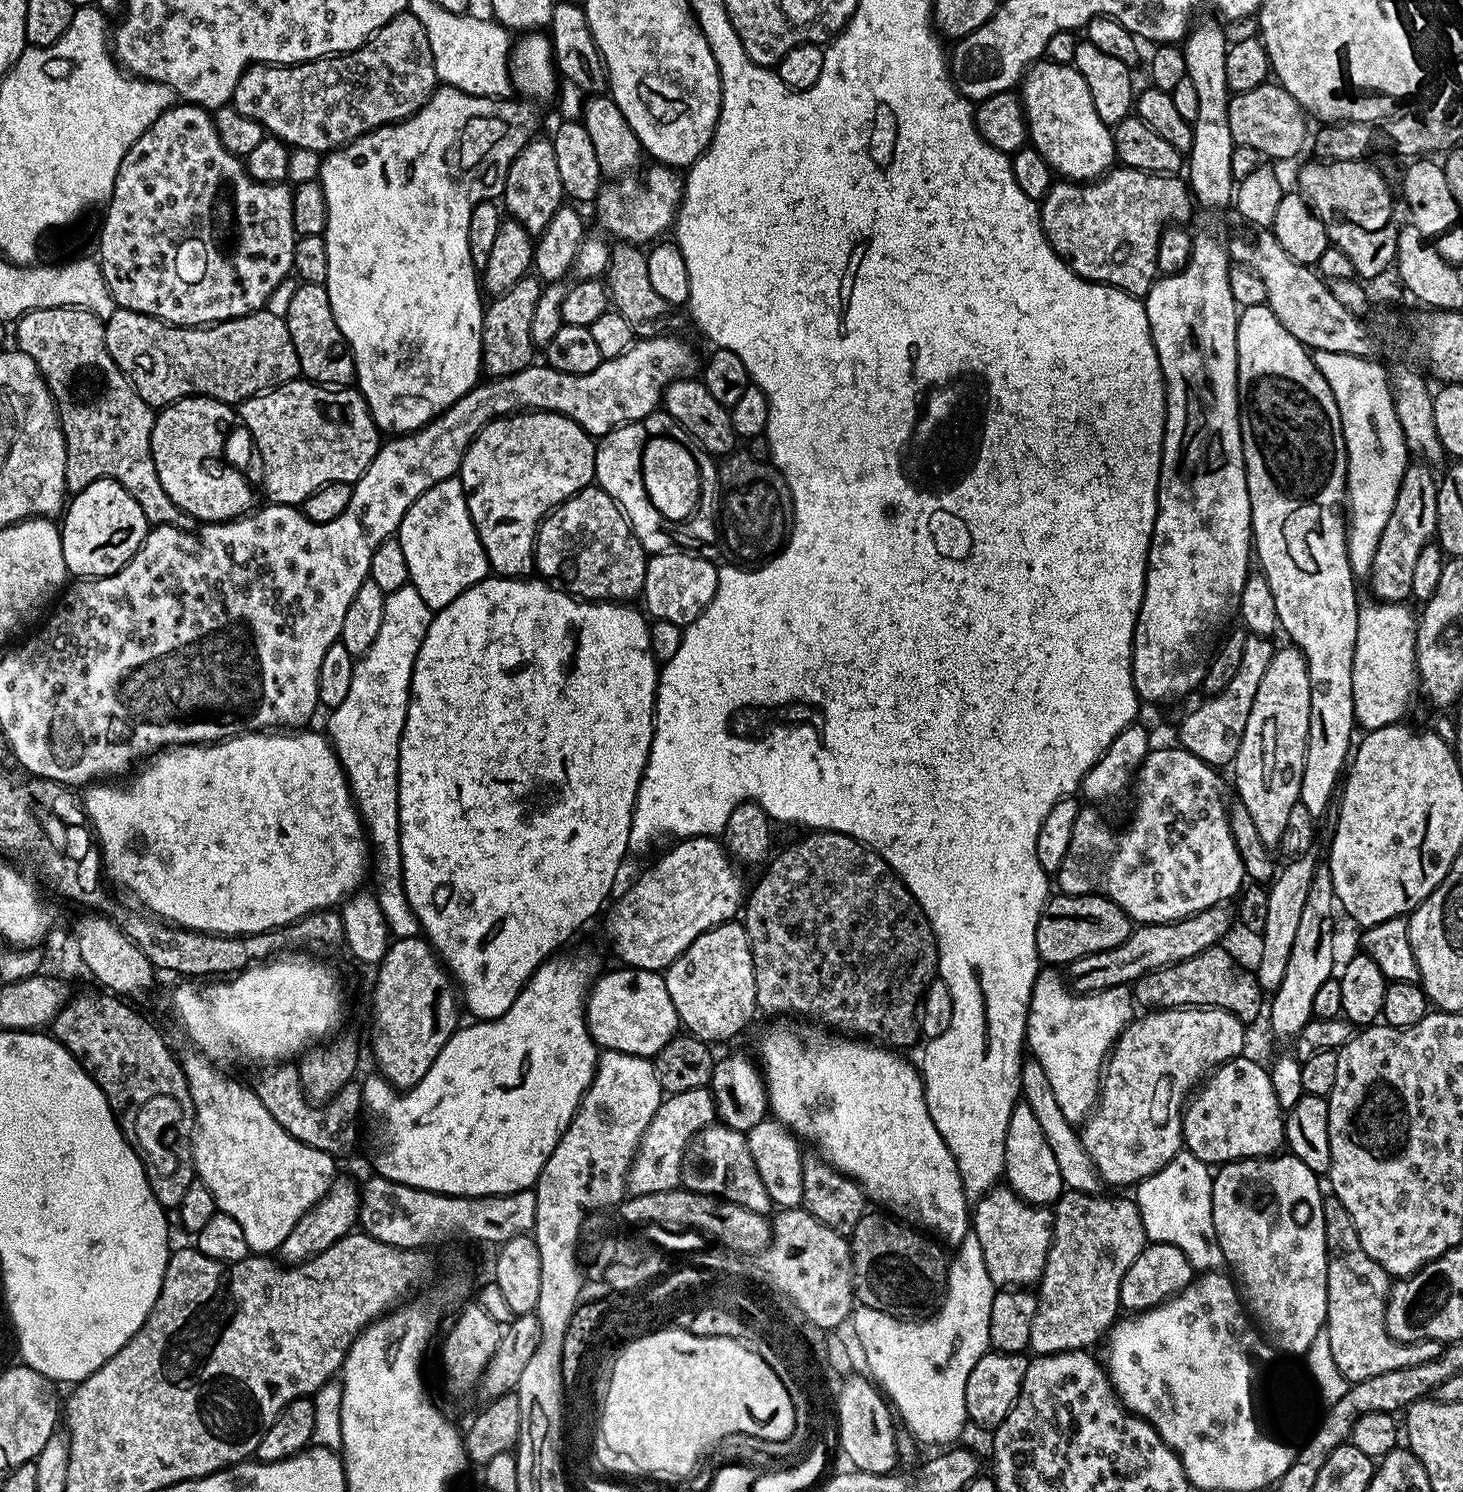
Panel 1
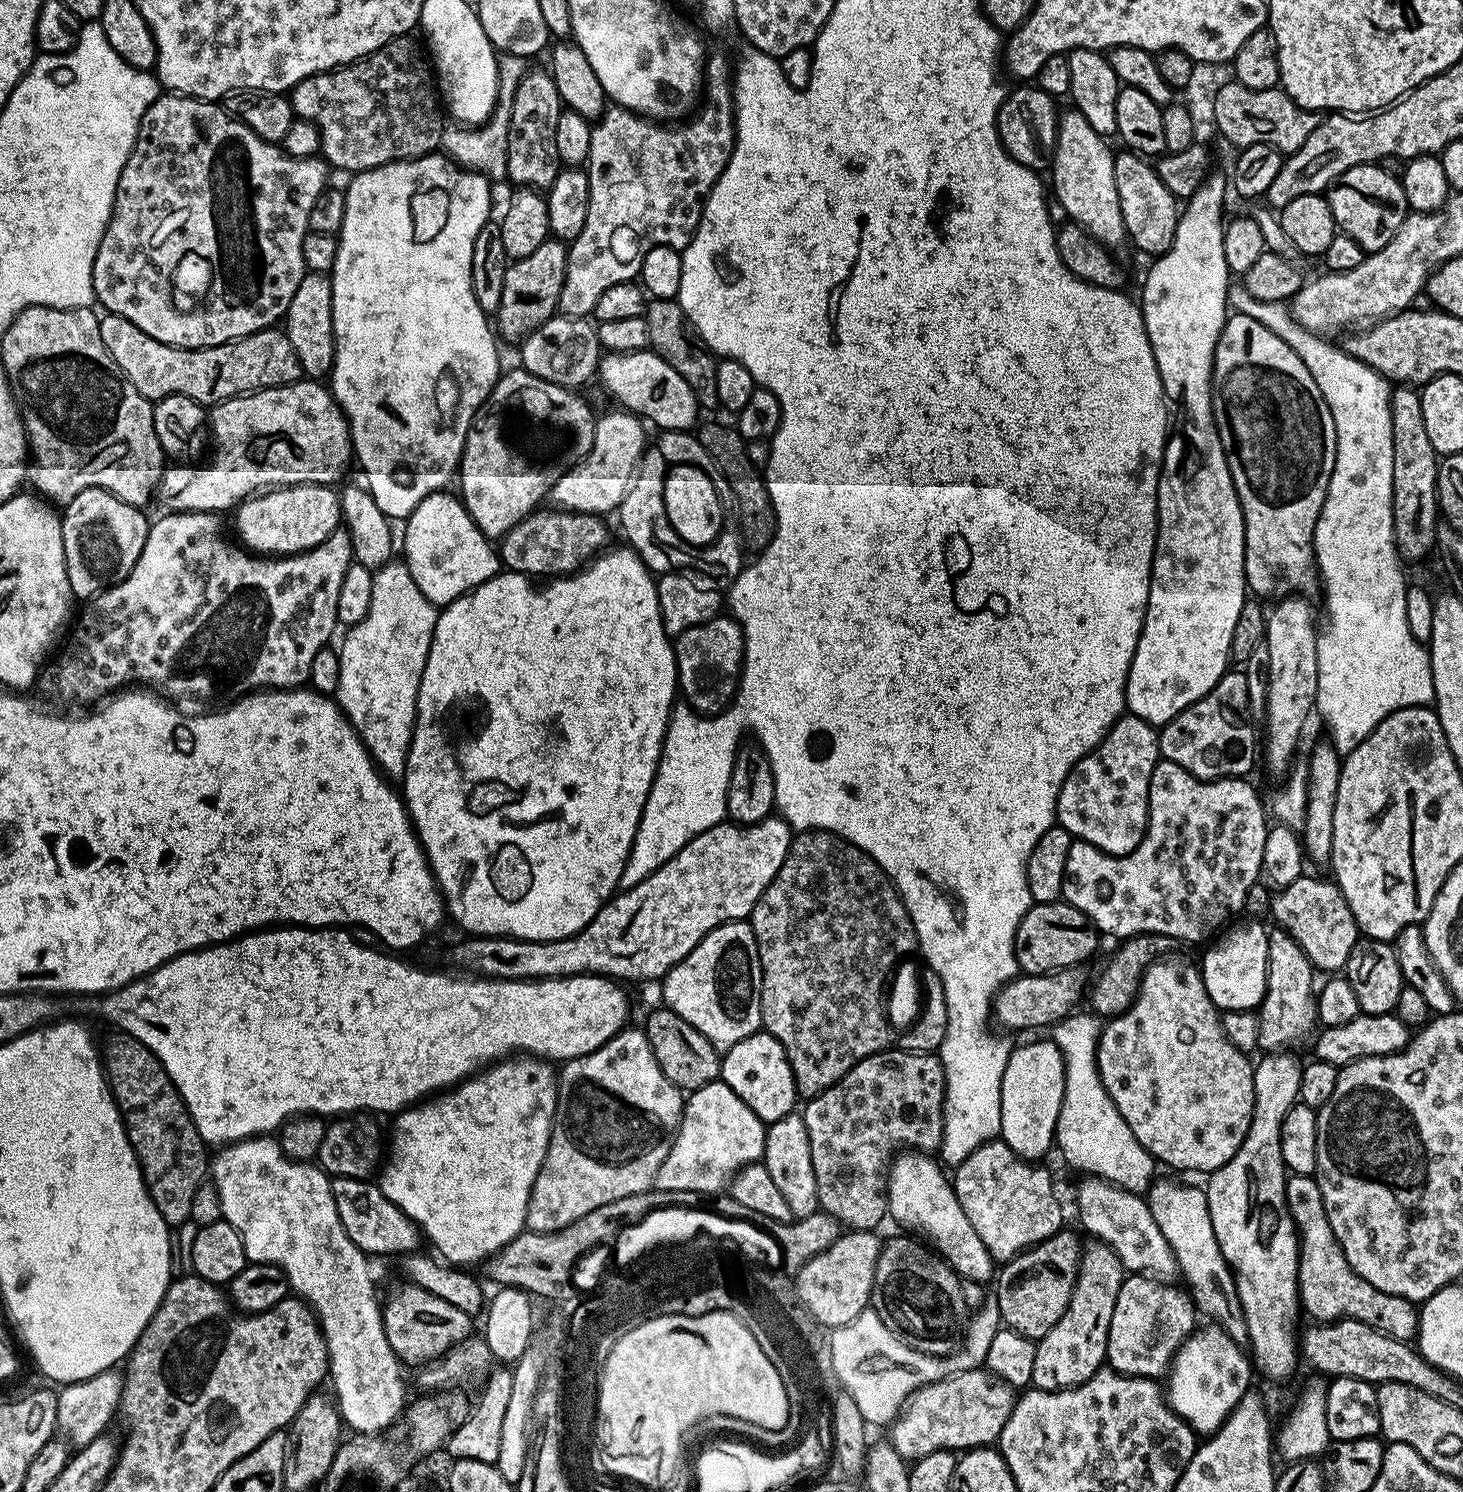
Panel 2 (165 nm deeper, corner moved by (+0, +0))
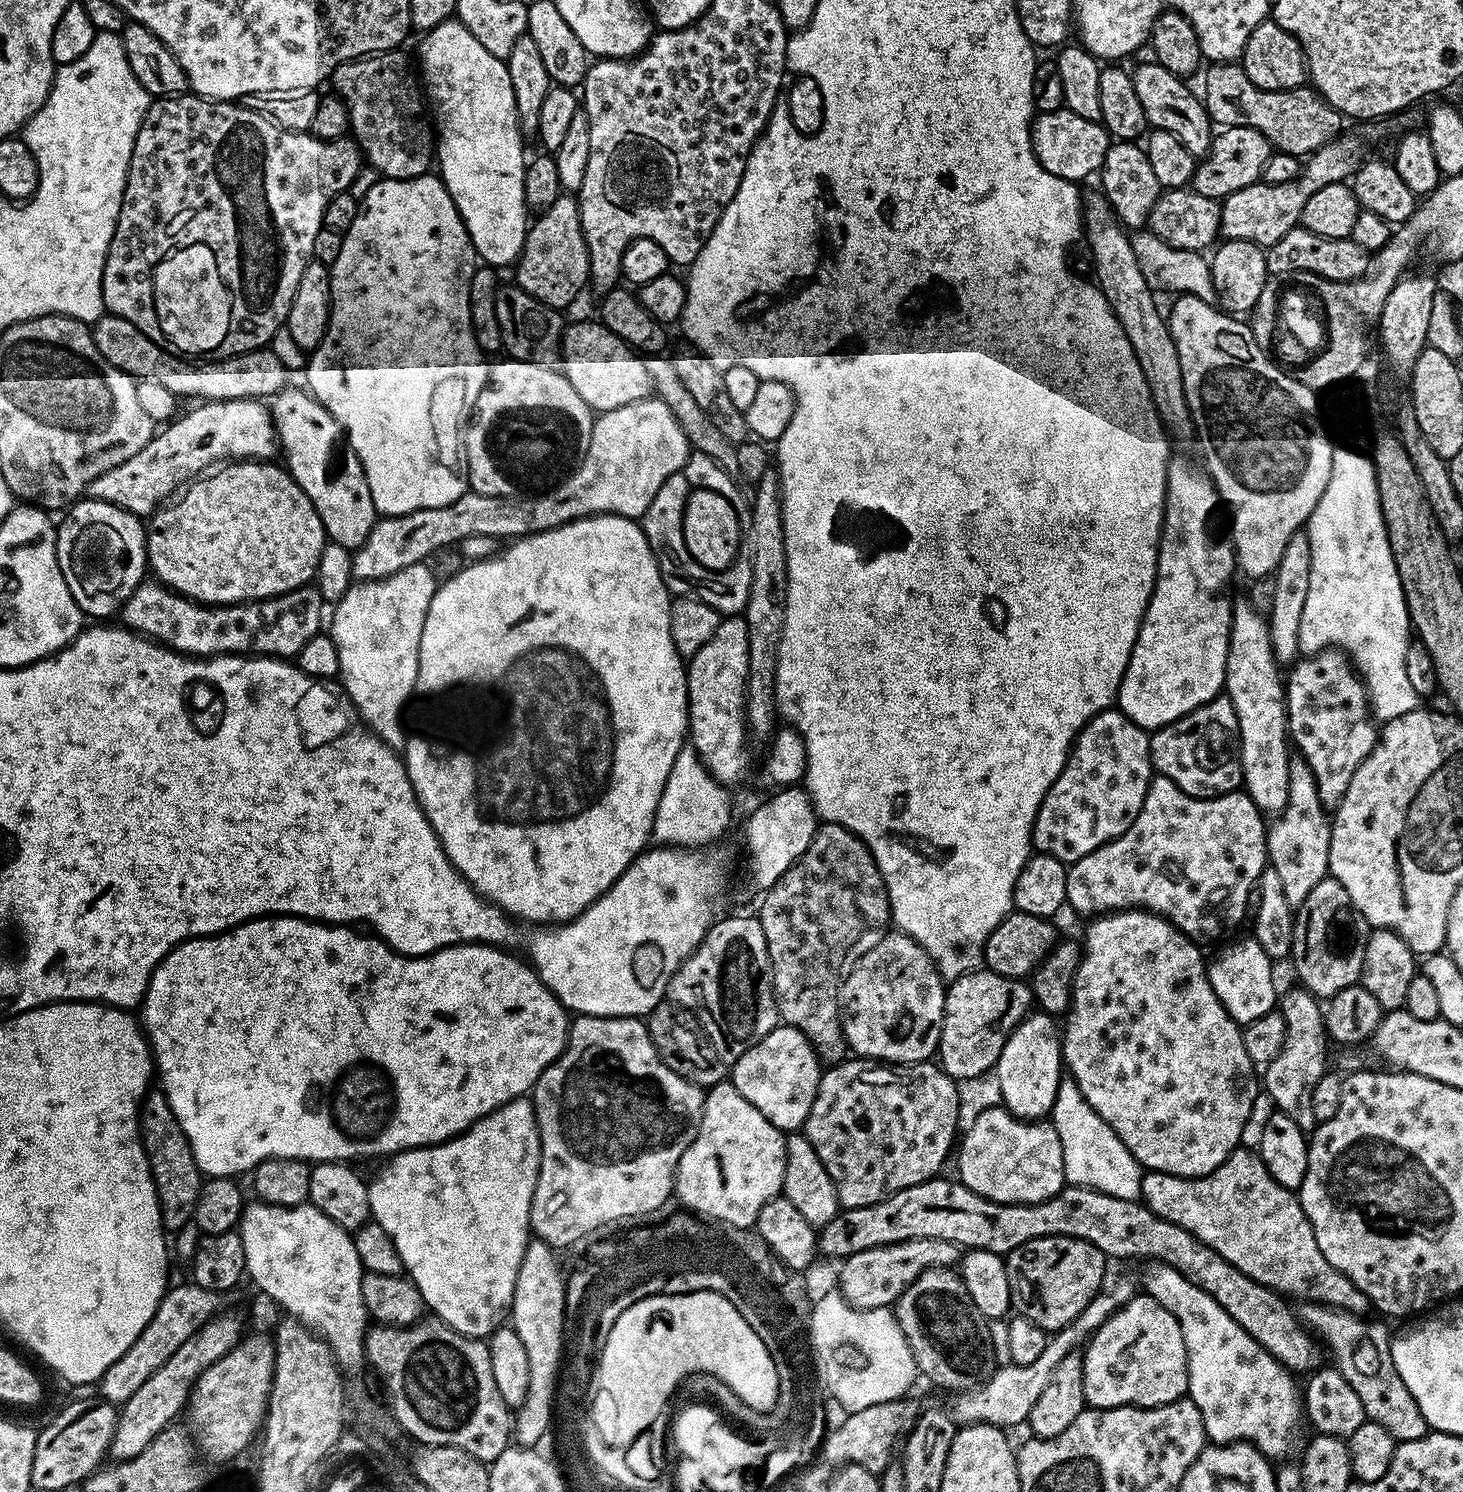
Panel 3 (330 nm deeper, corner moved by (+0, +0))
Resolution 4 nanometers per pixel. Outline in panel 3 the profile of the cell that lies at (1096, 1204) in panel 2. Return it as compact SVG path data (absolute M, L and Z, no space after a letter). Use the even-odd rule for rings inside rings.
M1149 1263L1148 1277L1142 1280L1142 1288L1147 1295L1157 1300L1174 1318L1178 1318L1178 1326L1182 1326L1182 1338L1186 1342L1186 1358L1188 1359L1188 1391L1187 1395L1198 1406L1204 1423L1204 1435L1213 1444L1253 1444L1269 1460L1280 1462L1292 1448L1295 1438L1295 1428L1302 1424L1302 1396L1298 1384L1294 1381L1293 1373L1276 1361L1210 1294L1198 1290L1178 1270L1165 1264Z

